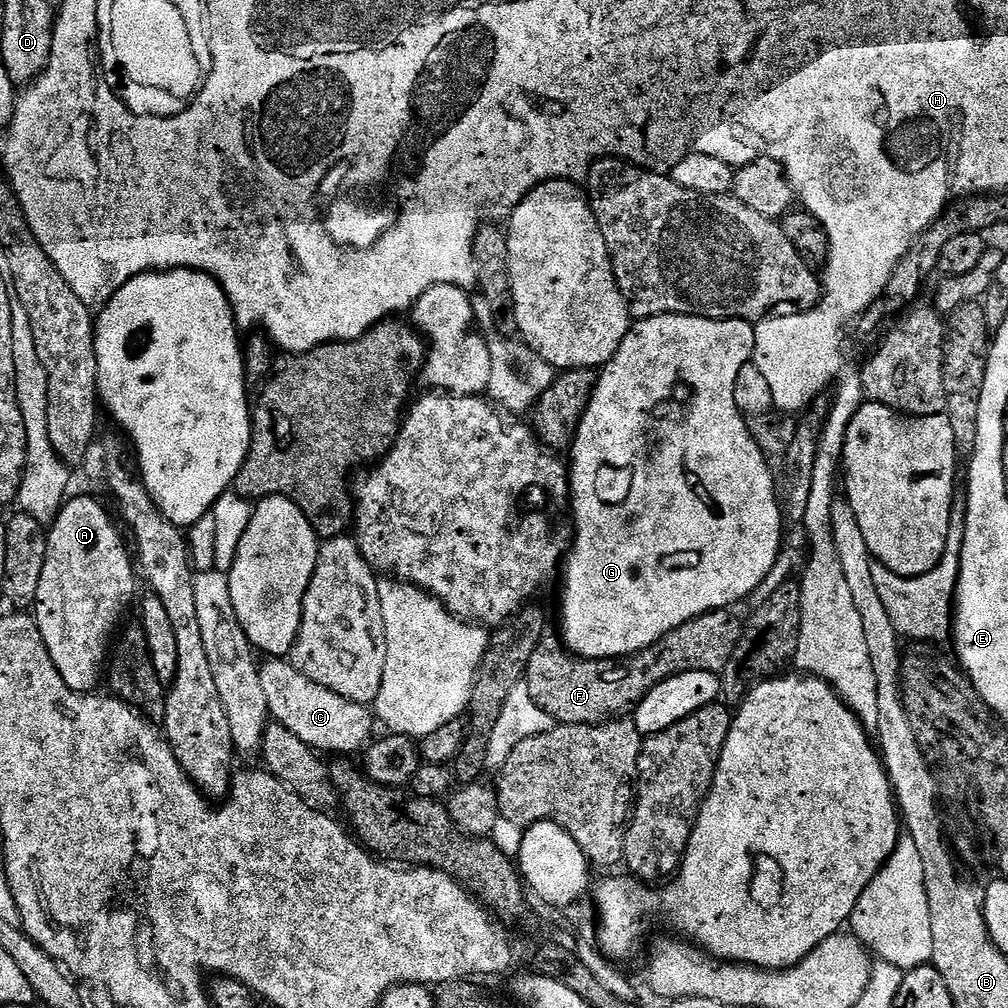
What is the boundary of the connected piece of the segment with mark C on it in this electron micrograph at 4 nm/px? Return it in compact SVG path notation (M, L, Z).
M265 659L259 669L271 719L296 734L298 738L302 738L316 752L359 753L373 739L374 716L365 705L342 698L334 694L334 690L326 690L326 686L318 682L310 682L310 678L302 675L295 664L287 659Z

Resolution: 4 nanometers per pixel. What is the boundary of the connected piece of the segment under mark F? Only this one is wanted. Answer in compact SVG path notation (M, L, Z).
M728 610L708 612L678 626L656 644L618 660L583 660L574 656L555 635L545 635L528 663L530 698L562 724L606 724L629 714L662 682L691 672L723 673L744 635L744 624Z

